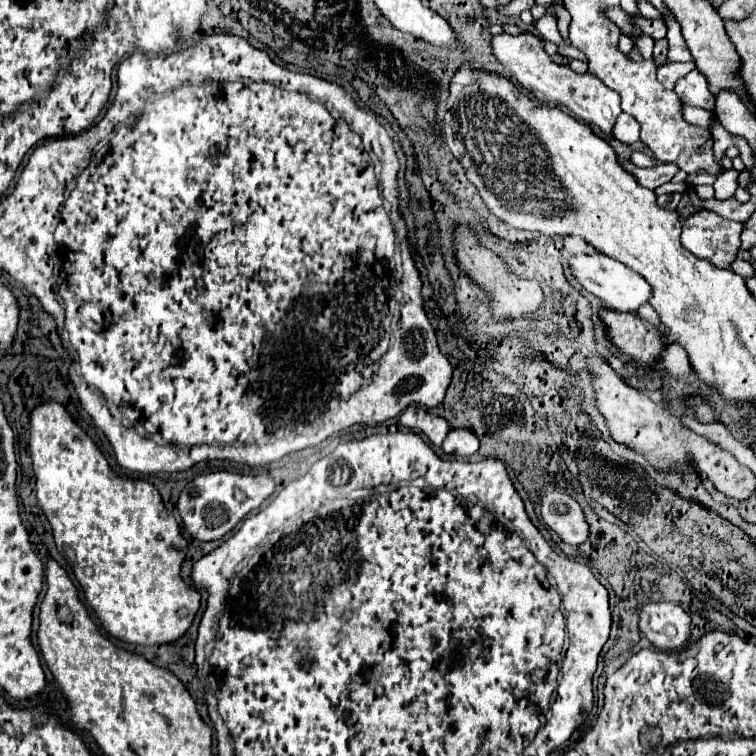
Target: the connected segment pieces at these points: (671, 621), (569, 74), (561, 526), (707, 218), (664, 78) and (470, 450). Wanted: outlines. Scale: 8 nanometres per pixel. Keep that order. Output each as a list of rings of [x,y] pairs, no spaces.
[[[648,603],[640,611],[638,629],[660,651],[680,649],[690,637],[690,617],[674,603]]]
[[[520,33],[520,35],[494,35],[492,37],[492,49],[498,61],[510,69],[518,83],[530,91],[536,99],[542,103],[554,103],[554,105],[564,105],[570,109],[570,113],[590,125],[600,127],[606,135],[612,133],[612,125],[616,123],[616,117],[620,113],[620,95],[608,89],[598,77],[592,77],[592,73],[578,75],[570,67],[556,65],[542,49],[542,43],[538,37],[530,33]]]
[[[548,491],[540,499],[542,521],[550,527],[564,543],[580,545],[588,539],[588,523],[580,505],[566,493]]]
[[[702,211],[684,221],[682,245],[716,267],[730,267],[740,249],[742,223],[728,221],[712,211]]]
[[[668,63],[668,65],[662,65],[658,69],[658,81],[666,87],[666,89],[672,89],[674,83],[678,79],[682,79],[684,75],[688,75],[696,65],[694,63]]]
[[[452,429],[442,443],[444,453],[456,457],[470,457],[478,451],[478,447],[478,437],[470,429]]]

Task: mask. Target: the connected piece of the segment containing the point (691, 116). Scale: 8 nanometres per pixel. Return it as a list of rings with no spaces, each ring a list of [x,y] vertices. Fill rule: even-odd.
[[[682,105],[682,117],[684,117],[684,121],[688,121],[692,125],[700,125],[700,127],[708,129],[710,121],[714,119],[714,113],[698,109],[698,107],[692,107],[692,105]]]

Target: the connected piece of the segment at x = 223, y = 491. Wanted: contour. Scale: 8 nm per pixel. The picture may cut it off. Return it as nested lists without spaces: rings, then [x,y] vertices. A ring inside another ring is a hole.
[[[214,471],[194,477],[178,499],[186,531],[200,541],[222,539],[230,533],[250,511],[258,509],[274,493],[274,481],[268,475],[240,475],[230,471]]]

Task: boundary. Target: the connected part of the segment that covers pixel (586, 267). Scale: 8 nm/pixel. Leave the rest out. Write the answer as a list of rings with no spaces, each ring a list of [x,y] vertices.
[[[574,255],[568,259],[572,275],[578,279],[578,283],[596,295],[608,309],[614,311],[636,311],[642,303],[648,301],[650,297],[650,285],[644,281],[642,275],[632,271],[630,267],[622,265],[620,261],[608,257],[608,255]]]

